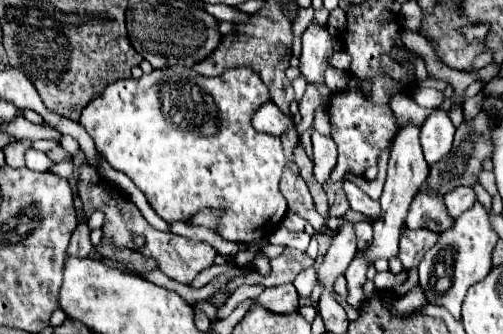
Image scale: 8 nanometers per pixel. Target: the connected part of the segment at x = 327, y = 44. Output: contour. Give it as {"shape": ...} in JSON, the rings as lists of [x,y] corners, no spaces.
{"shape":[[[309,24],[301,36],[303,40],[303,52],[301,52],[301,72],[305,74],[307,82],[313,82],[319,86],[323,100],[333,94],[325,84],[323,84],[323,74],[329,68],[329,58],[333,54],[333,42],[327,26],[323,24]]]}

